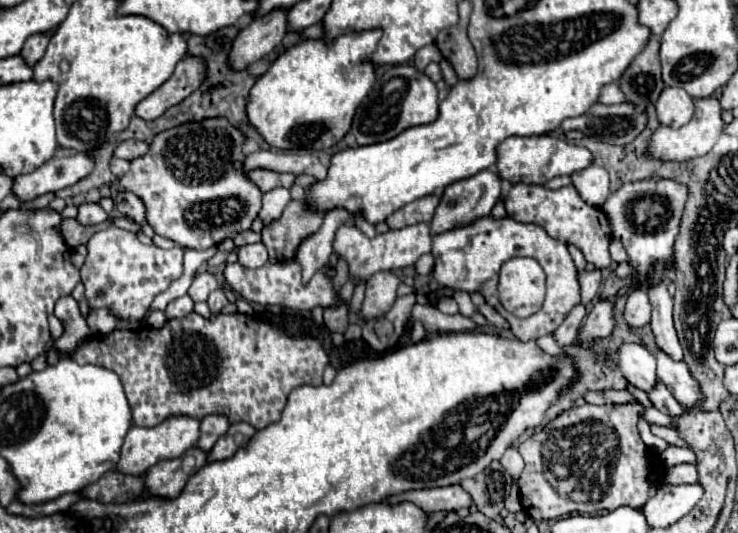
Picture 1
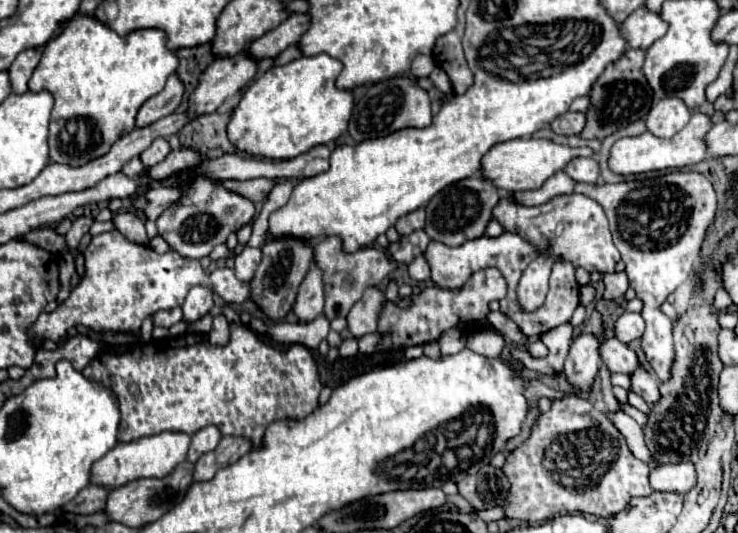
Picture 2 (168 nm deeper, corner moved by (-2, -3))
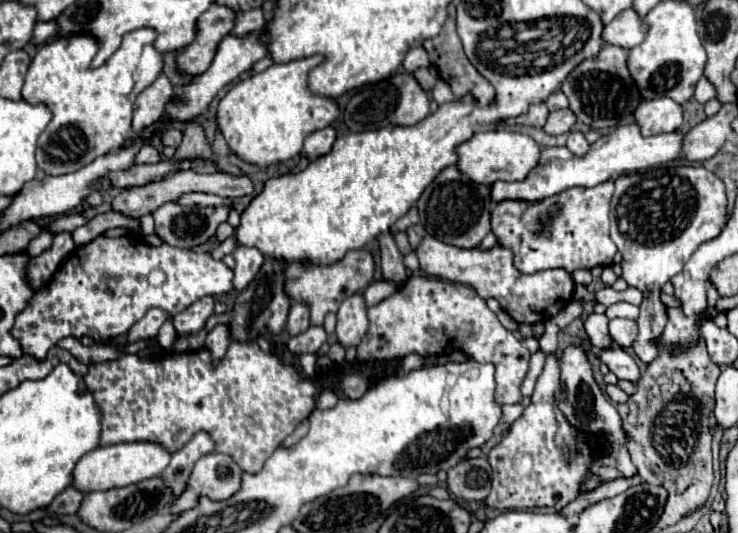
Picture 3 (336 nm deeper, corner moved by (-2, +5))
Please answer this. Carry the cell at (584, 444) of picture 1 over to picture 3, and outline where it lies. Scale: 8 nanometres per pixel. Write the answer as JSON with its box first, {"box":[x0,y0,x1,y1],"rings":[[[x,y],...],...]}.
{"box":[486,356,590,510],"rings":[[[556,356],[546,358],[530,406],[510,426],[500,444],[488,452],[492,466],[492,490],[486,506],[494,510],[518,510],[546,506],[552,510],[564,508],[580,494],[580,480],[590,470],[590,440],[570,426],[558,410],[560,398],[560,364]]]}

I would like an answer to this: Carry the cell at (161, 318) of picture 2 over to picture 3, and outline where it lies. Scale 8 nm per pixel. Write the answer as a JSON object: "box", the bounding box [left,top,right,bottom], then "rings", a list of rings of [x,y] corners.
{"box":[126,308,170,344],"rings":[[[152,308],[146,312],[146,316],[136,322],[130,330],[128,330],[128,338],[126,342],[132,344],[132,342],[138,342],[138,340],[148,340],[148,338],[154,338],[160,330],[160,326],[168,320],[170,316],[164,312],[164,310],[158,310],[158,308]]]}

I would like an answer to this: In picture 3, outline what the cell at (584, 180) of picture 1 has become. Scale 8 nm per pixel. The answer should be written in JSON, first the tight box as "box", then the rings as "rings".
{"box":[566,132,588,156],"rings":[[[570,132],[570,136],[568,136],[568,142],[566,142],[566,148],[570,150],[570,152],[574,152],[576,156],[584,156],[586,152],[588,152],[588,142],[586,142],[586,138],[584,138],[584,134],[582,132]]]}

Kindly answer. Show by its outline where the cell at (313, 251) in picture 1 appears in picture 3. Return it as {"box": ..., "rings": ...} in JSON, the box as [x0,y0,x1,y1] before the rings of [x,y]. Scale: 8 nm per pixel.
{"box":[286,304,310,336],"rings":[[[294,304],[290,308],[290,314],[288,314],[288,324],[286,324],[286,330],[290,336],[298,336],[302,332],[306,332],[310,326],[310,320],[308,320],[308,306],[304,304]]]}

